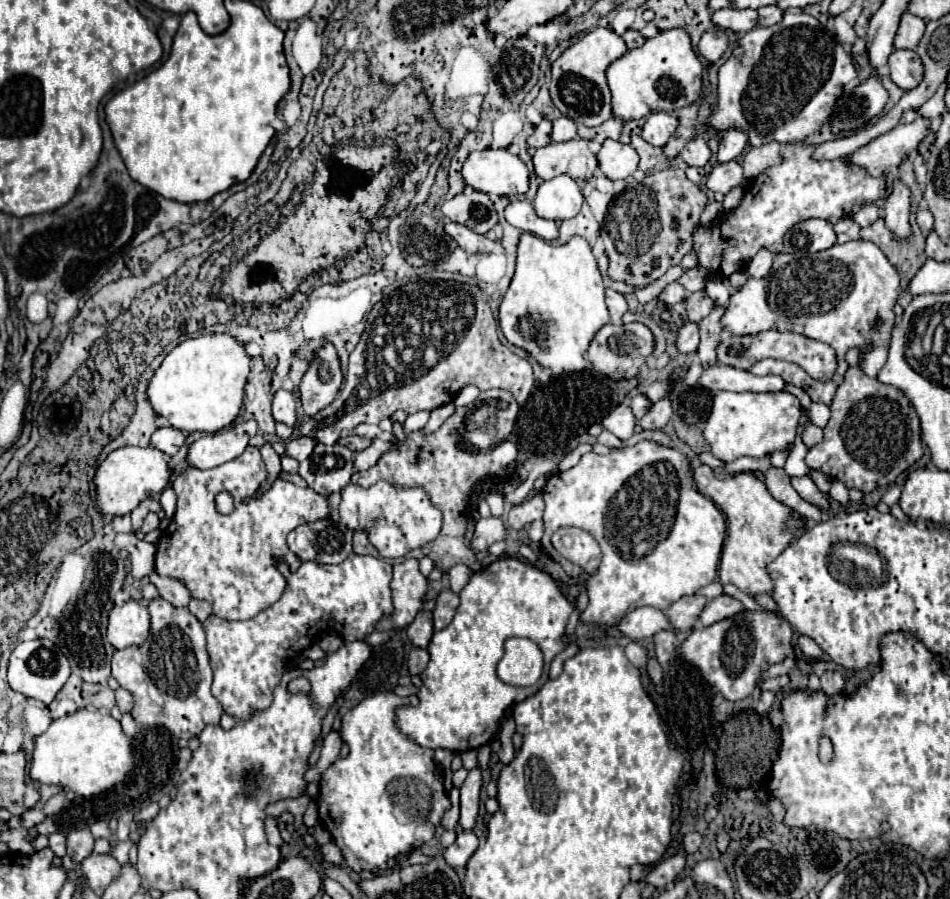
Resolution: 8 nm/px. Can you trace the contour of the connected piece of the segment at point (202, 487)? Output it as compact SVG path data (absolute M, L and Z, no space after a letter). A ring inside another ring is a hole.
M247 447L241 457L227 461L219 467L213 467L213 469L187 467L171 483L173 491L177 493L177 511L157 543L155 571L161 577L179 579L189 589L191 597L209 601L213 605L213 613L227 621L251 619L259 611L273 605L283 595L287 579L277 571L273 557L275 555L283 557L289 563L291 573L295 573L301 567L301 559L295 553L291 553L291 549L287 547L287 535L303 523L329 519L329 513L331 513L329 501L325 497L321 497L309 487L297 487L283 479L275 479L273 487L263 497L255 497L259 485L265 479L267 479L267 469L265 469L265 463L261 461L259 449ZM221 491L227 491L235 499L235 511L229 515L221 515L215 509L215 495ZM245 497L251 497L251 503L243 505L241 501Z

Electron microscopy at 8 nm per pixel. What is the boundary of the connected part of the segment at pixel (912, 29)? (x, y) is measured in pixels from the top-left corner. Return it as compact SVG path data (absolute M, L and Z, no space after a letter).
M903 13L895 37L895 49L917 49L923 33L925 33L925 21L913 17L911 13Z

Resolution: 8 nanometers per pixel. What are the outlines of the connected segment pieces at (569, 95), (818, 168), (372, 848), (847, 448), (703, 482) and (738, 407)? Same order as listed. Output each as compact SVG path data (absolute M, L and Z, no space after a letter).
M595 29L571 45L553 65L553 77L549 85L551 99L555 107L571 117L575 123L583 123L585 127L599 127L607 119L613 117L611 111L611 91L607 85L607 67L625 55L627 45L613 29Z
M805 143L785 145L785 149L781 149L783 161L775 167L765 169L757 179L751 181L751 185L747 187L745 197L737 209L733 209L731 213L725 213L723 219L711 227L697 225L693 229L693 253L697 255L699 265L703 269L707 269L709 277L729 277L729 275L741 271L743 263L749 263L757 255L757 251L763 247L773 253L781 253L783 251L783 235L801 221L821 217L831 223L837 223L839 219L851 215L851 209L857 203L877 203L879 199L883 201L887 197L885 175L873 177L867 173L867 169L853 165L849 161L849 157L841 157L841 159L833 159L833 161L813 159L815 149L817 149L817 145L805 145Z
M377 693L377 697L367 697L355 705L341 721L341 739L349 747L349 755L337 759L321 773L319 791L319 817L325 829L339 829L343 845L351 849L359 859L387 869L399 855L407 855L413 847L429 841L443 817L451 807L449 797L443 787L443 775L433 761L433 751L411 741L397 727L399 707L417 707L417 697L399 697L395 693Z
M849 367L843 385L837 391L837 397L831 403L831 419L825 427L823 443L817 445L807 453L807 465L825 473L829 479L843 481L849 489L857 487L865 493L873 489L883 489L891 485L897 475L913 467L923 457L923 443L921 443L921 427L919 417L911 405L911 401L893 385L883 385L877 379L865 377L859 367Z
M699 465L693 471L697 489L709 497L727 519L727 539L723 543L719 581L733 583L747 595L771 595L773 581L767 573L767 565L775 561L791 543L797 531L807 527L805 515L795 515L795 509L783 505L771 497L765 485L753 473L739 473L729 477L715 475L707 465Z
M721 391L713 399L711 415L703 435L711 445L711 453L727 463L739 457L765 457L775 451L791 451L799 431L803 409L791 393L731 393Z

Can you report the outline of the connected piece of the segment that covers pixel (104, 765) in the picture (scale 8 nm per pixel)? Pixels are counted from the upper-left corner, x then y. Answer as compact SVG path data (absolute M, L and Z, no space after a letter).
M81 709L73 715L53 721L51 727L35 739L29 775L33 781L61 785L81 797L93 797L123 783L133 767L133 739L123 733L121 723L109 713Z

